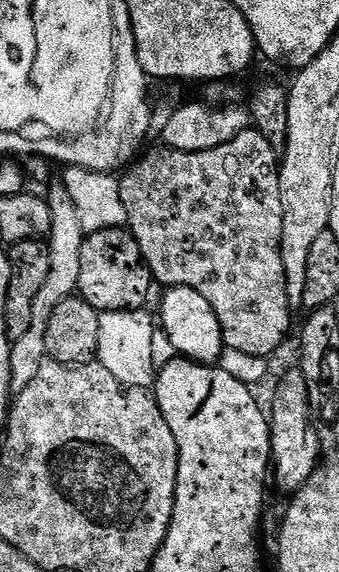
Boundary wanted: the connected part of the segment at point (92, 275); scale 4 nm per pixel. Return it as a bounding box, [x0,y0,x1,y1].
[76,227,154,312]

